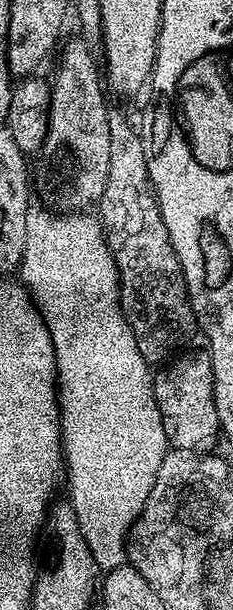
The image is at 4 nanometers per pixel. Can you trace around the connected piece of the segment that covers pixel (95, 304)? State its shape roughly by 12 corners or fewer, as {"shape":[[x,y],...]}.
{"shape":[[34,211],[65,491],[100,572],[169,440],[94,214]]}

